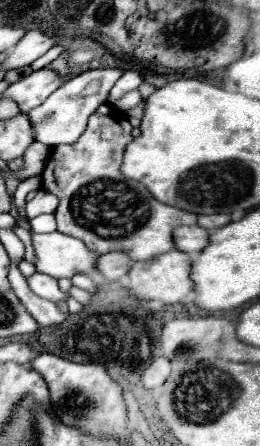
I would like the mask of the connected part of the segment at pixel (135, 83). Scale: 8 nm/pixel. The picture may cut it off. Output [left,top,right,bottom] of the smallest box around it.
[108,70,142,106]

